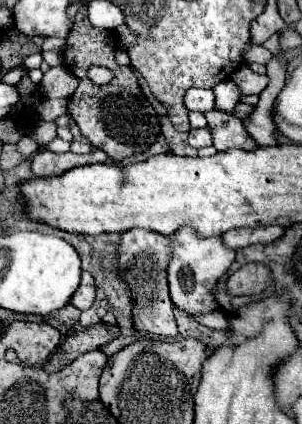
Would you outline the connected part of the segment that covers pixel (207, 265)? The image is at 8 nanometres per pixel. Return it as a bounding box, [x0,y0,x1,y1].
[167,226,235,316]

